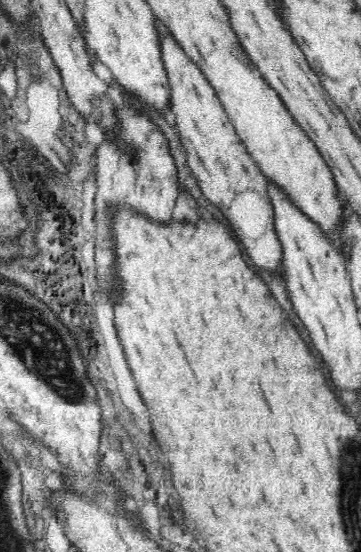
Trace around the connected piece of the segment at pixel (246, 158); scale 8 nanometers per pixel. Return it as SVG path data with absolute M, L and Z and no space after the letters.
M157 21L157 31L161 42L161 52L163 64L166 70L168 84L170 86L170 111L173 111L174 121L184 152L187 154L187 162L195 175L196 181L200 186L203 197L207 201L216 205L228 219L228 226L232 231L236 231L236 237L244 245L250 261L256 267L268 269L268 271L278 271L282 273L282 248L277 231L274 227L273 202L268 192L268 183L262 175L262 170L254 158L248 153L246 146L238 137L234 126L232 125L225 108L220 103L216 90L207 81L202 70L194 62L190 61L186 52L174 41L170 33L167 33L164 25Z

